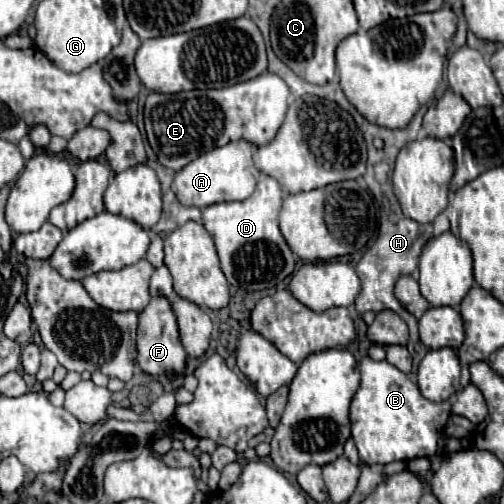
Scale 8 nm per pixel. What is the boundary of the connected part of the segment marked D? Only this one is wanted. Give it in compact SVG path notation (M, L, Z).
M271 176L255 179L255 192L241 202L221 202L203 208L203 226L213 236L227 282L241 290L269 290L283 282L295 266L295 254L279 230L283 190Z

